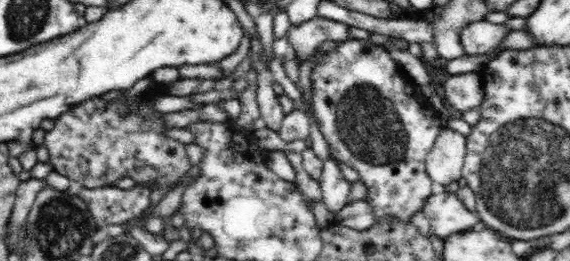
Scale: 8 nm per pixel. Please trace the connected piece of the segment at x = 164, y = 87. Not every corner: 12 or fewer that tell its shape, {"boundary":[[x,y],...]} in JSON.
{"boundary":[[94,96],[45,133],[53,170],[83,187],[120,177],[172,190],[186,144],[154,99]]}

